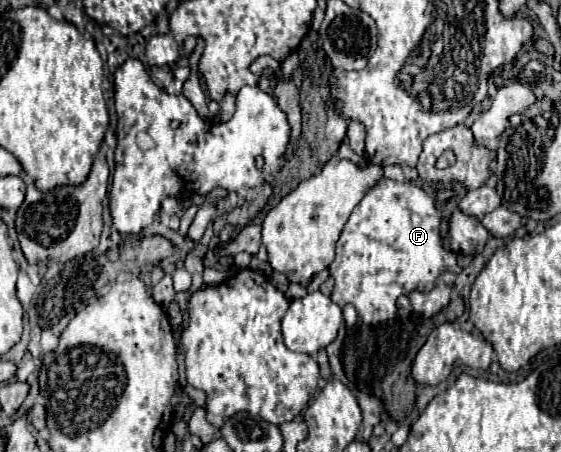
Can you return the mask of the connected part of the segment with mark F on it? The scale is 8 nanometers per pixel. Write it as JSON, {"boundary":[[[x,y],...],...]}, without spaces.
{"boundary":[[[380,178],[374,186],[370,186],[364,198],[352,210],[336,244],[336,258],[328,270],[336,280],[332,300],[338,306],[344,306],[348,302],[354,304],[360,320],[366,324],[382,324],[386,320],[392,320],[396,316],[396,298],[400,294],[410,294],[412,290],[428,292],[430,288],[434,288],[434,280],[442,272],[460,272],[456,264],[456,252],[442,248],[436,200],[416,184],[396,182],[388,178]]]}

